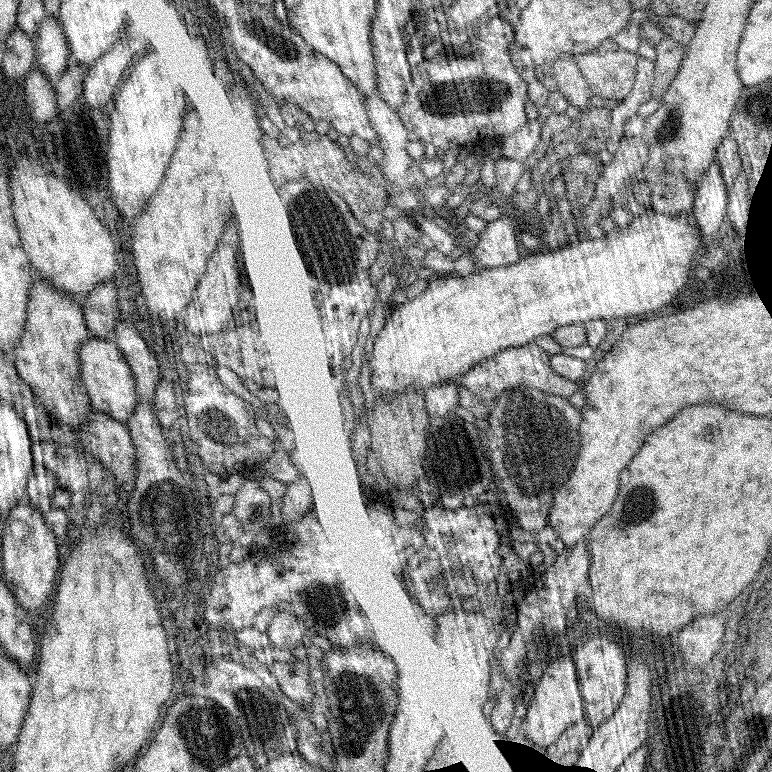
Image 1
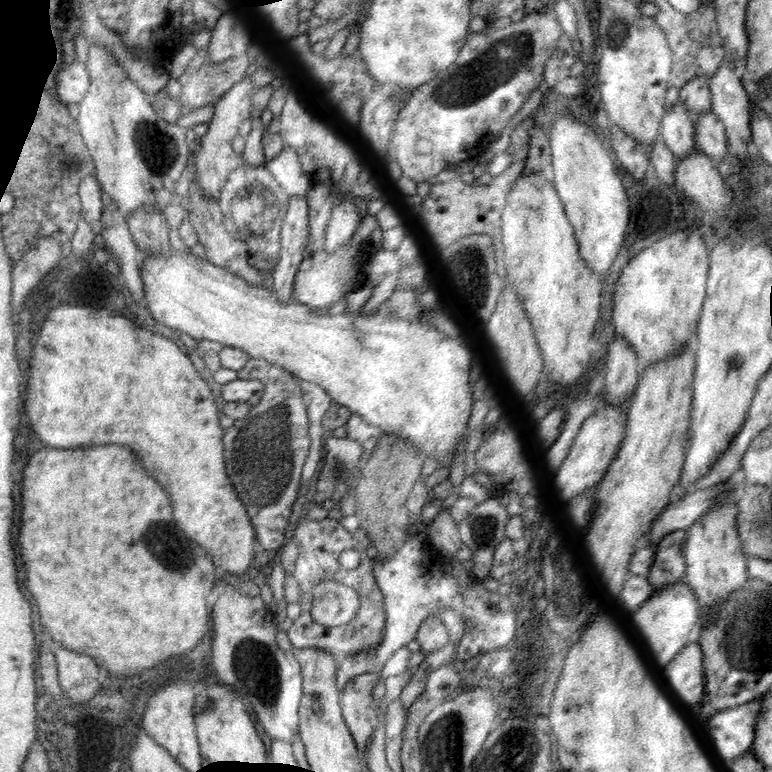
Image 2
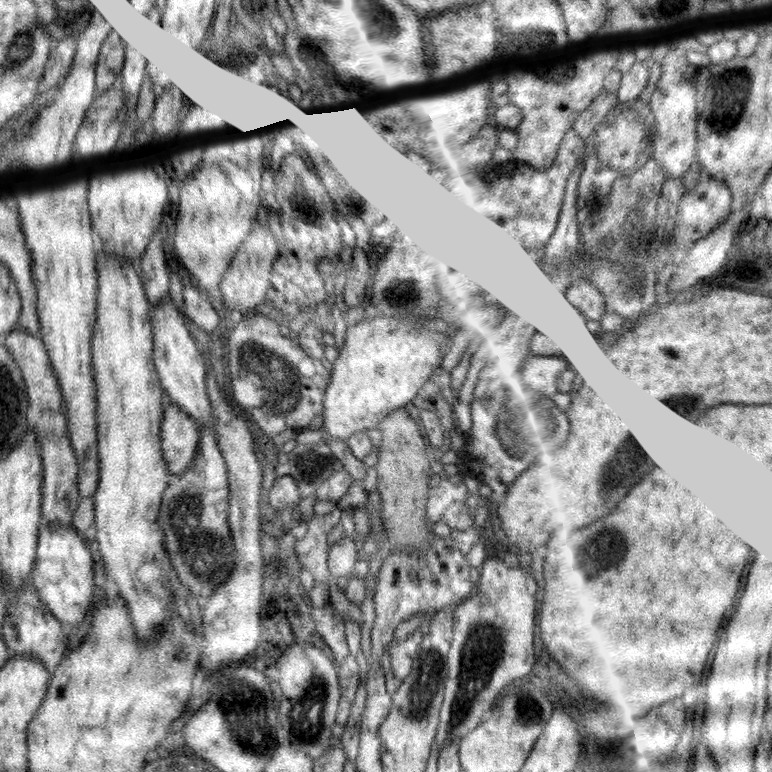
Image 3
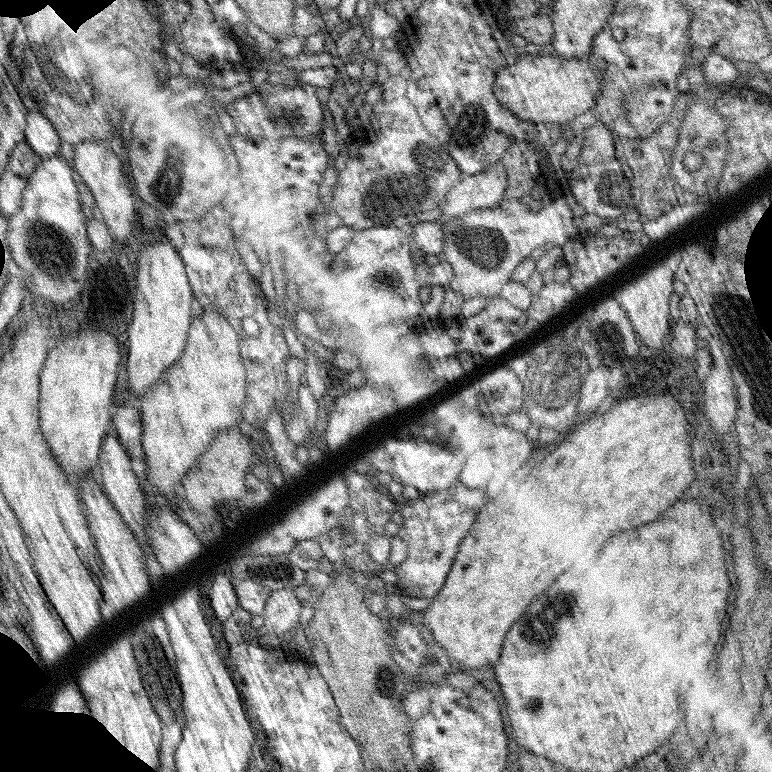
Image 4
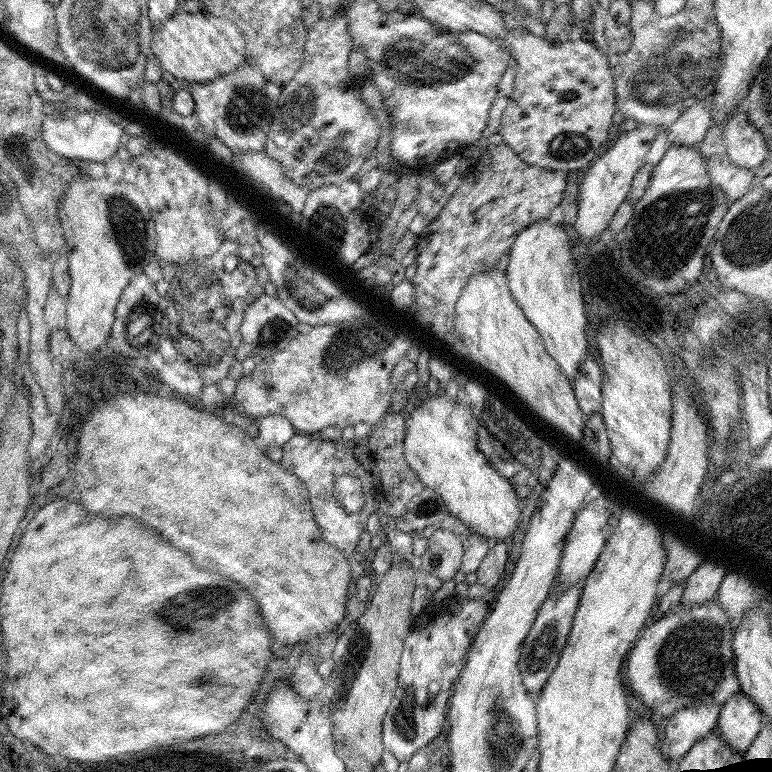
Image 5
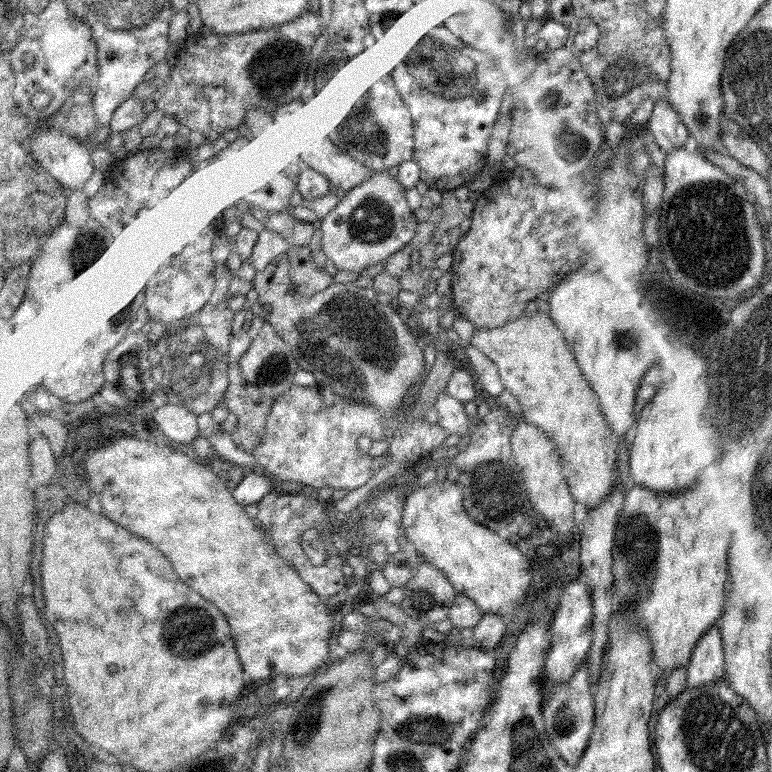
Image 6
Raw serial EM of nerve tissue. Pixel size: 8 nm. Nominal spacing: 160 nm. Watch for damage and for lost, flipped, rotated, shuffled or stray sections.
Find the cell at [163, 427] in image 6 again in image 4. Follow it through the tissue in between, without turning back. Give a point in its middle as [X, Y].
[593, 391]

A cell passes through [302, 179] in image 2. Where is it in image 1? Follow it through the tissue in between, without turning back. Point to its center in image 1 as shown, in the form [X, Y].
[520, 145]

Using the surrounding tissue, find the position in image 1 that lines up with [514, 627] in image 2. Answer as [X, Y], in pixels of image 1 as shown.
[210, 609]

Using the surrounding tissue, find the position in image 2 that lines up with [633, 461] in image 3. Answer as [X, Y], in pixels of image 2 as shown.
[162, 476]

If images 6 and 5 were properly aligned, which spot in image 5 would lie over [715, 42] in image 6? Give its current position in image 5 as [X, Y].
[760, 55]

